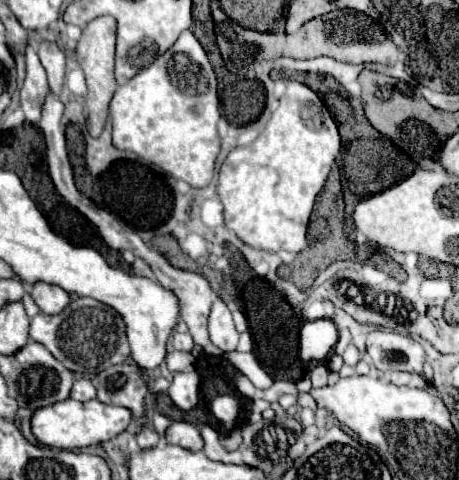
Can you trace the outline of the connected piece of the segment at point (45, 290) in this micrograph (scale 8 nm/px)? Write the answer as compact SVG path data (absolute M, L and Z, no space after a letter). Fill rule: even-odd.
M35 283L31 287L31 297L47 315L57 315L69 305L69 293L51 283Z

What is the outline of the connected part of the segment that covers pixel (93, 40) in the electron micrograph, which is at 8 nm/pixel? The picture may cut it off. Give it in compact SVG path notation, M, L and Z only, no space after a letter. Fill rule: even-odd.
M109 15L105 17L97 17L93 19L85 29L83 29L83 35L79 39L79 45L77 45L77 61L79 65L83 67L85 71L85 77L87 77L87 87L89 87L89 93L87 93L87 101L85 101L85 107L87 107L87 113L89 113L89 119L87 119L87 129L93 137L99 137L101 131L103 131L103 125L109 117L109 103L111 103L111 97L117 89L117 83L115 83L115 77L113 77L113 63L115 63L115 39L117 39L117 21Z

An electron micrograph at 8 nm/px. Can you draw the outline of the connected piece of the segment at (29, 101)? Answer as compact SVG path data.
M33 43L27 45L25 63L27 63L27 77L25 77L25 83L21 87L21 107L23 107L27 121L39 123L41 105L43 105L43 99L49 91L49 85L47 85L47 73L37 57Z

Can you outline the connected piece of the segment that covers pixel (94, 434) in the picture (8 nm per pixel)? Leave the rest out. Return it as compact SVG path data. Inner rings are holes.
M65 399L61 403L37 409L31 419L31 429L43 445L57 447L57 449L79 449L79 447L99 445L103 441L117 437L129 427L131 419L133 419L133 413L127 407L105 405L99 399L91 399L87 403Z

